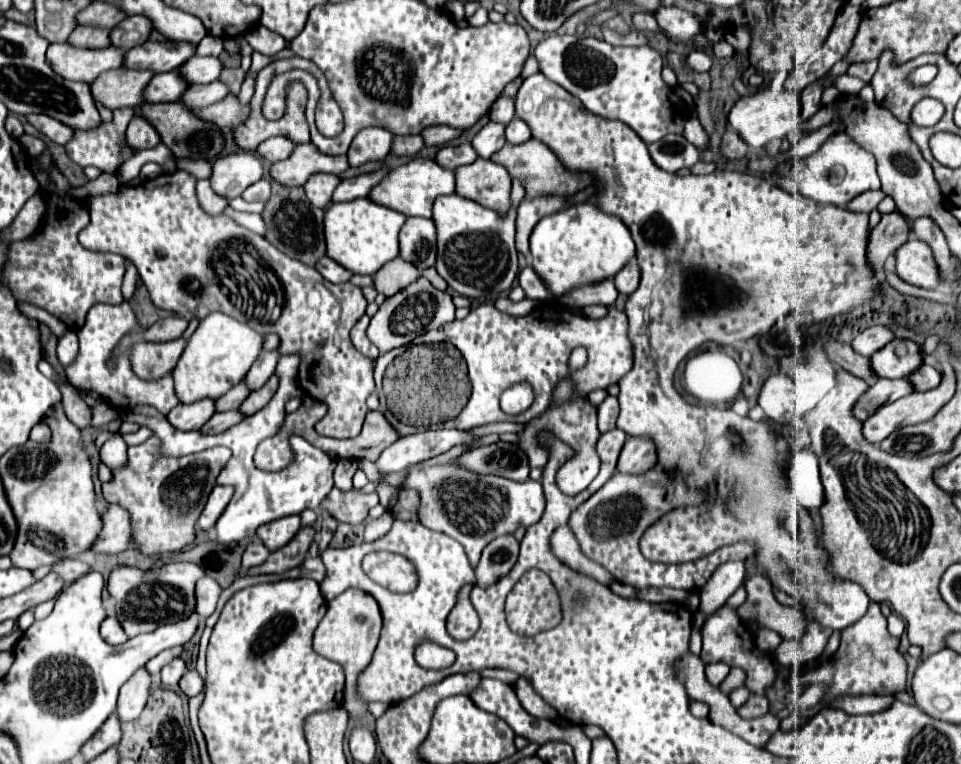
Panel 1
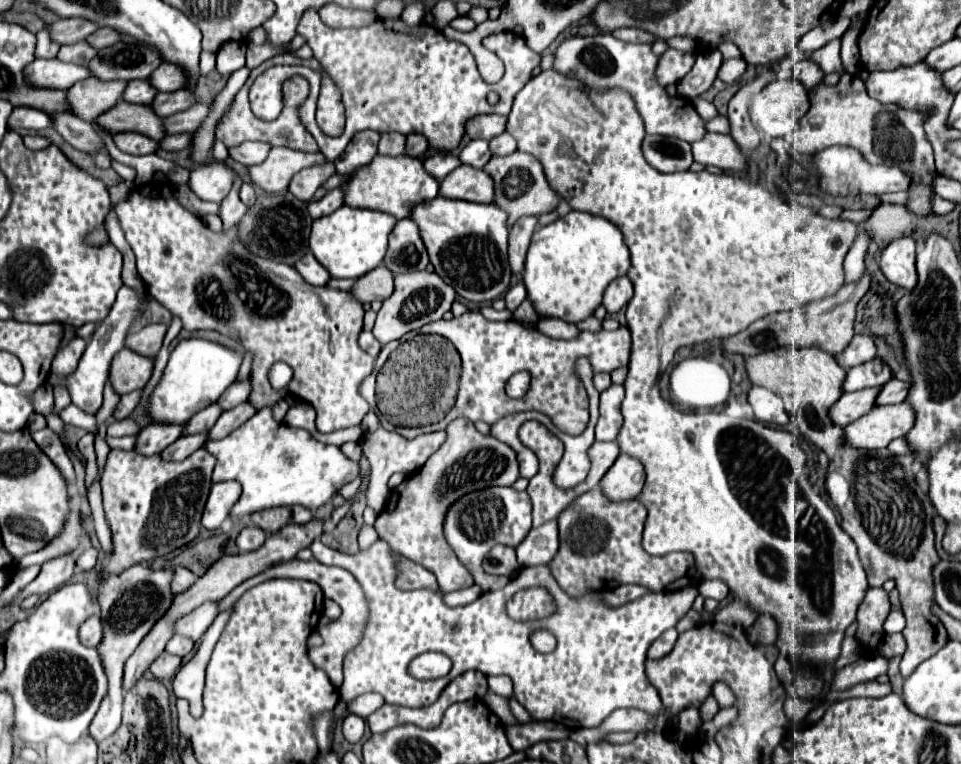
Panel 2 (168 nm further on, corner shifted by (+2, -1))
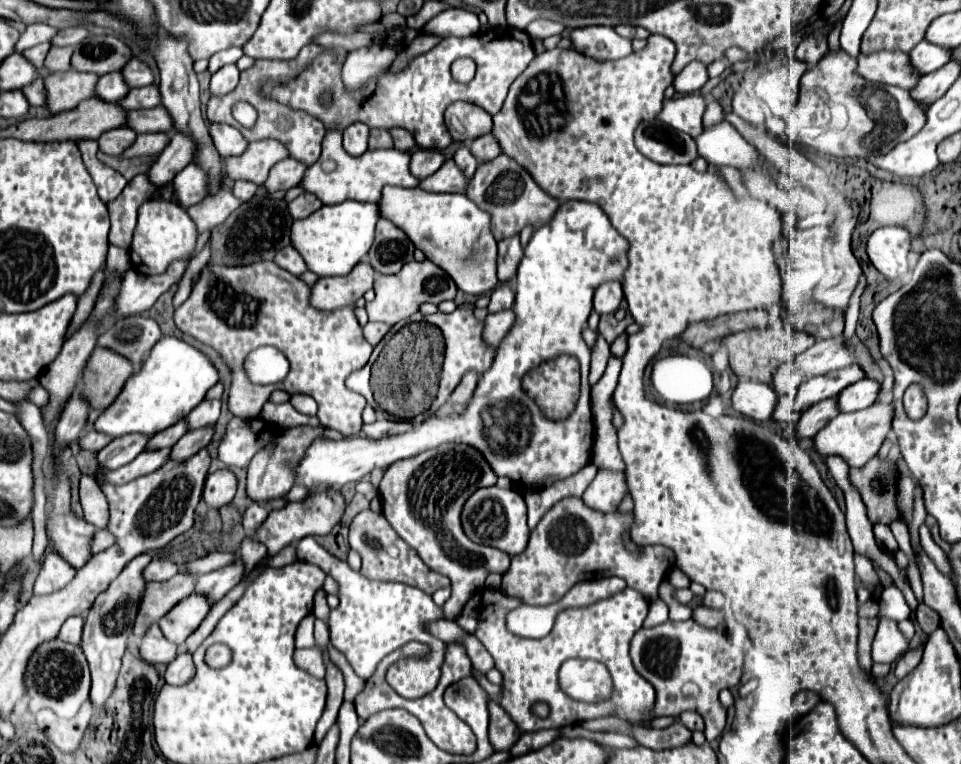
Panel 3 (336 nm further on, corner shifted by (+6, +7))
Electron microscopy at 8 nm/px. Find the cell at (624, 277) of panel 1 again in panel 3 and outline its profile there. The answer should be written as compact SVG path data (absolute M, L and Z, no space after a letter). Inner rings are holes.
M604 282L594 292L594 310L598 314L616 312L622 302L622 284L620 282Z

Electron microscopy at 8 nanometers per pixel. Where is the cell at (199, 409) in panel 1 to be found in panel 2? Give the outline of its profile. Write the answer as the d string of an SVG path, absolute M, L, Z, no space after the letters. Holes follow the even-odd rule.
M150 424L140 430L136 436L134 452L140 452L142 456L154 456L162 452L168 444L176 442L182 434L184 426L172 426L172 424Z

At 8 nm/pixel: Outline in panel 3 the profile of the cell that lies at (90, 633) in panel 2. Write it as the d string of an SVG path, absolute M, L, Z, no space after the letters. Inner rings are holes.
M72 616L72 618L68 618L68 620L62 624L58 638L60 638L60 640L68 640L70 644L80 644L80 640L82 640L82 630L84 630L84 618L82 618L82 616Z

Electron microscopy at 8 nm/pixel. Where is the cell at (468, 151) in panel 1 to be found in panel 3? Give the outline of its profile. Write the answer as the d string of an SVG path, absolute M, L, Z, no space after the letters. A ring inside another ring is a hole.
M416 150L416 152L412 152L410 168L416 178L424 180L426 176L434 174L444 164L444 160L446 160L444 154L438 150Z

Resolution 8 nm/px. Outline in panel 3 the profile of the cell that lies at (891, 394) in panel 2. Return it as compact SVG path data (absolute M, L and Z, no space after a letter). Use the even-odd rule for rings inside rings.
M864 378L848 388L844 388L844 392L840 392L838 396L838 404L840 404L840 412L854 412L854 410L862 410L868 408L880 392L880 382Z

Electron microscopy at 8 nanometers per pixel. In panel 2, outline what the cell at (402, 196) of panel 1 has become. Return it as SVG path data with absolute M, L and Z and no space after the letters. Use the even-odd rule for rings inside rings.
M378 154L372 164L366 164L364 168L358 168L358 172L352 172L348 176L348 182L344 186L348 196L344 196L344 204L352 208L382 210L396 218L408 218L414 204L438 196L438 186L438 180L424 170L418 158L410 158L406 154L398 158Z

